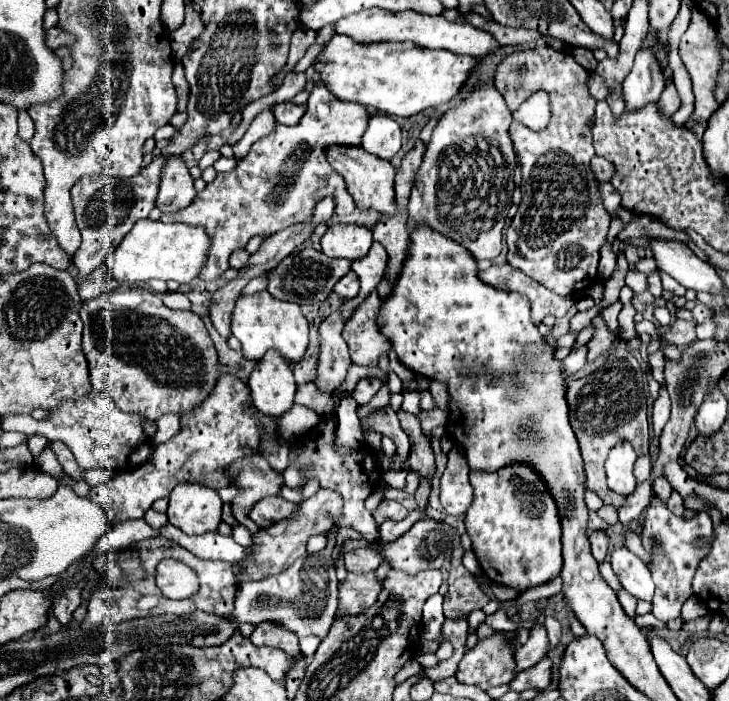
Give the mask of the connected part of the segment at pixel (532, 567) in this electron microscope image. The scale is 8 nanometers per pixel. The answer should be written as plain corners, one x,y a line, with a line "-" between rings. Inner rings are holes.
513,463
497,471
471,471
475,499
465,515
465,527
483,573
499,585
523,593
561,571
561,519
547,483
529,463

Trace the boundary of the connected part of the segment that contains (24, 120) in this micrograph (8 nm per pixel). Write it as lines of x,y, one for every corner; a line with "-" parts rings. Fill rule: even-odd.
19,111
19,137
25,139
25,141
31,141
33,139
33,131
35,131
35,127
33,127
33,121
31,121
29,113
27,111

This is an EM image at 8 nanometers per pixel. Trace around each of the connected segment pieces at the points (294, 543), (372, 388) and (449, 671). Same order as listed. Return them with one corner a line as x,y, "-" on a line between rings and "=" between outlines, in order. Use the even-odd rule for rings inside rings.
319,489
313,497
305,499
299,505
297,515
293,515
291,519
273,523
271,527
267,527
261,533
253,535
255,545
251,549
255,553
253,559
255,559
257,565
255,563
239,563
241,569
245,573
249,573
251,579
255,579
255,581
265,579
267,575
277,575
277,573
285,571
289,565
293,565
295,559
299,559
307,551
305,543
307,543
309,537
313,537
313,535
325,535
325,531
329,531
335,525
335,519
341,515
341,509
343,509
343,497
341,497
341,493
337,493
333,489
=
371,377
361,379
361,381
357,383
357,387
355,387
355,391
351,393
351,397
353,397
359,405
367,405
367,403
373,399
373,395
379,391
381,385
383,385
383,383
381,383
379,379
371,379
=
457,645
457,655
452,655
447,660
440,661
434,667
423,669
423,675
432,681
445,679
447,677
455,675
459,662
465,654
465,647
463,645

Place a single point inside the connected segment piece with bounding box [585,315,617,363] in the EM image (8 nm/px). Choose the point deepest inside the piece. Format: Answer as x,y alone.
602,340

